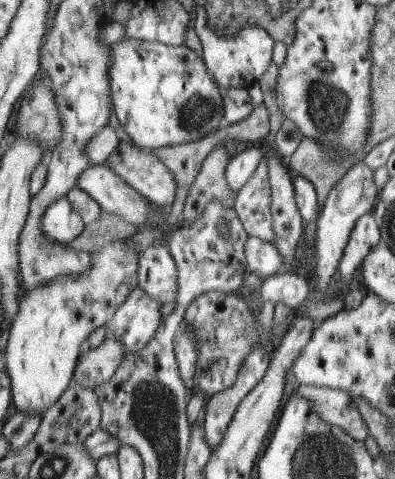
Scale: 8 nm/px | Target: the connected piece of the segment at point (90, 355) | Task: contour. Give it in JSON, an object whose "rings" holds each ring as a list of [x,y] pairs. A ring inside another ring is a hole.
{"rings":[[[112,334],[107,335],[101,345],[82,354],[73,380],[81,386],[95,389],[97,384],[110,381],[122,363],[124,353],[127,353],[127,347]]]}

